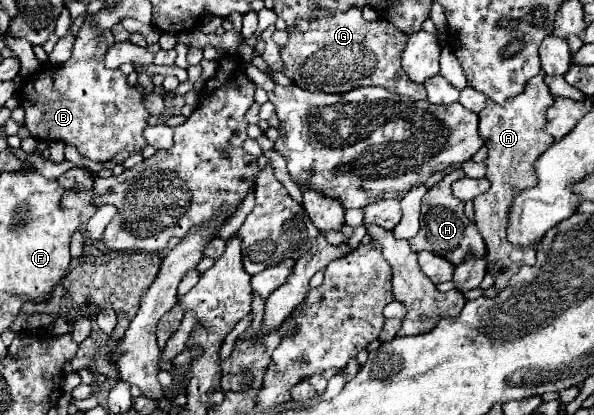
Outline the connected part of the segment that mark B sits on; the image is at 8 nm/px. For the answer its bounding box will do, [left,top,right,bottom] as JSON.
[22,18,148,162]

